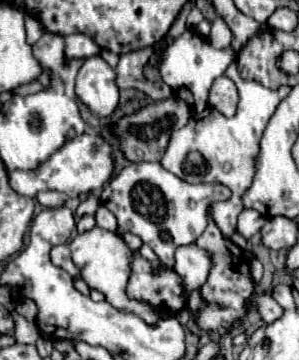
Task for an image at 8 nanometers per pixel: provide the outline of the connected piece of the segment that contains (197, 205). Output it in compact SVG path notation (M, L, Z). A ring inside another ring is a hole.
M137 162L125 166L105 184L101 204L117 216L117 234L137 234L167 268L173 268L175 250L193 244L203 234L207 226L207 206L215 200L227 200L229 196L231 192L221 184L189 184L163 170L157 162Z

